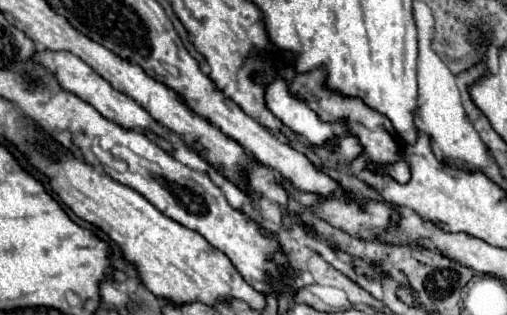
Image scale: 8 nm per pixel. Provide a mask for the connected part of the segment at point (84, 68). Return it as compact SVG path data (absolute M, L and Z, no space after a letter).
M40 50L34 56L42 66L50 68L50 72L56 74L58 82L62 84L62 88L66 88L68 92L74 92L76 96L80 96L84 102L92 104L104 118L112 120L114 124L118 124L124 130L142 130L142 132L150 132L156 134L160 138L170 138L170 130L166 126L162 126L160 122L156 122L136 100L132 100L130 96L114 90L110 86L108 80L104 80L98 72L94 72L84 60L80 60L78 56L70 54L70 52L50 52L50 50Z

